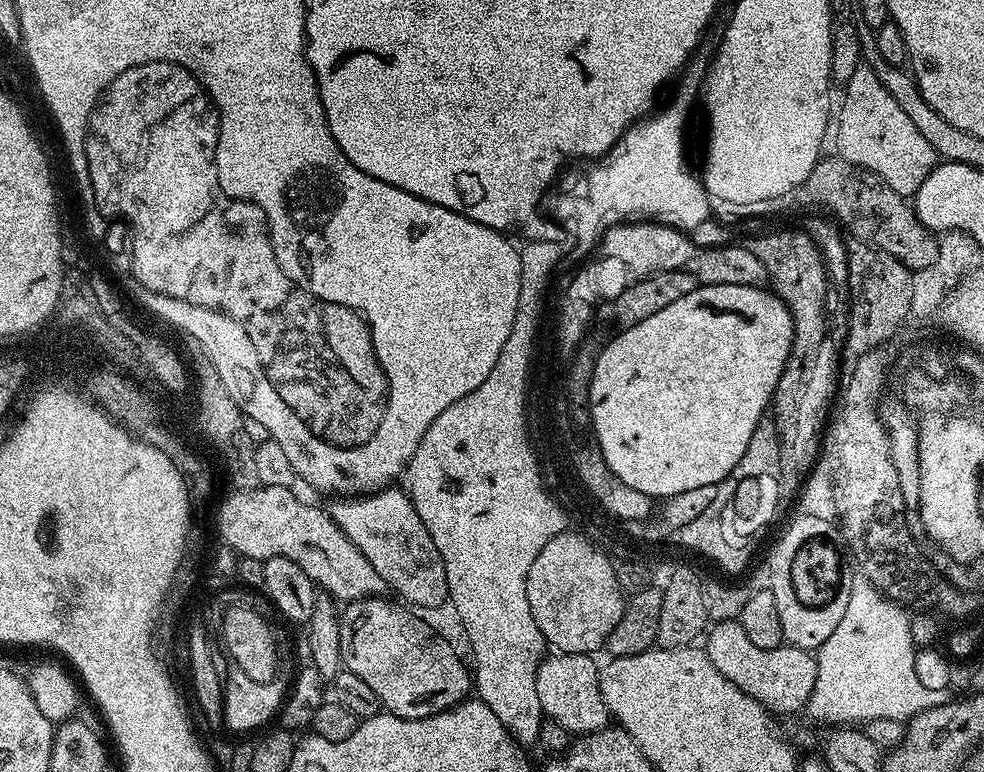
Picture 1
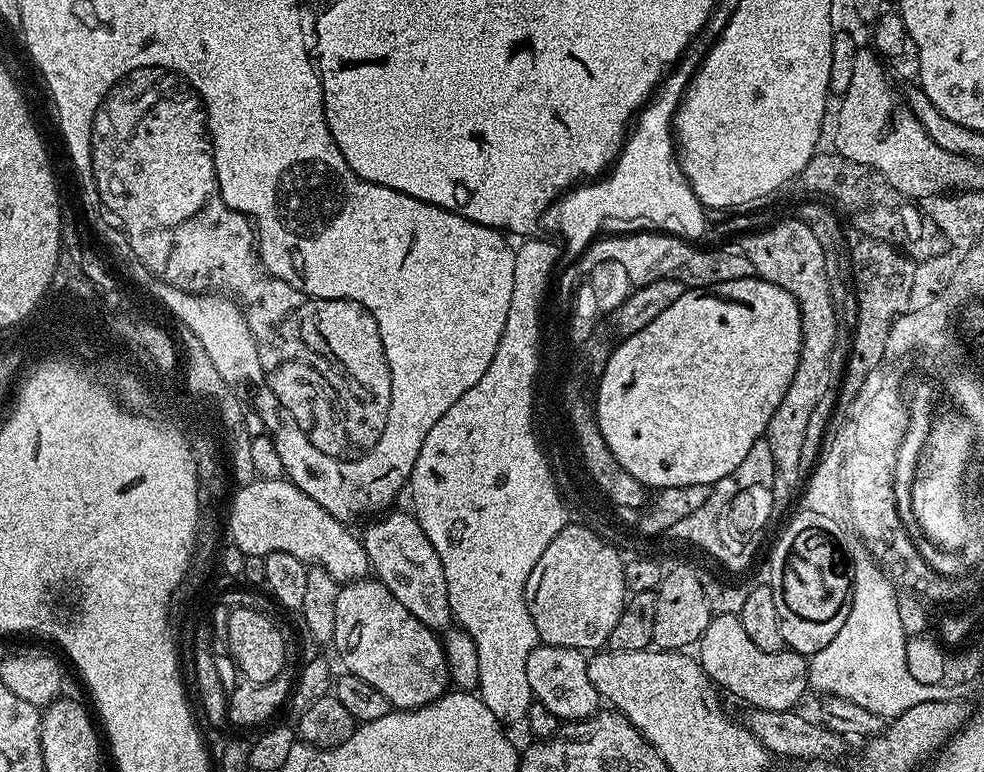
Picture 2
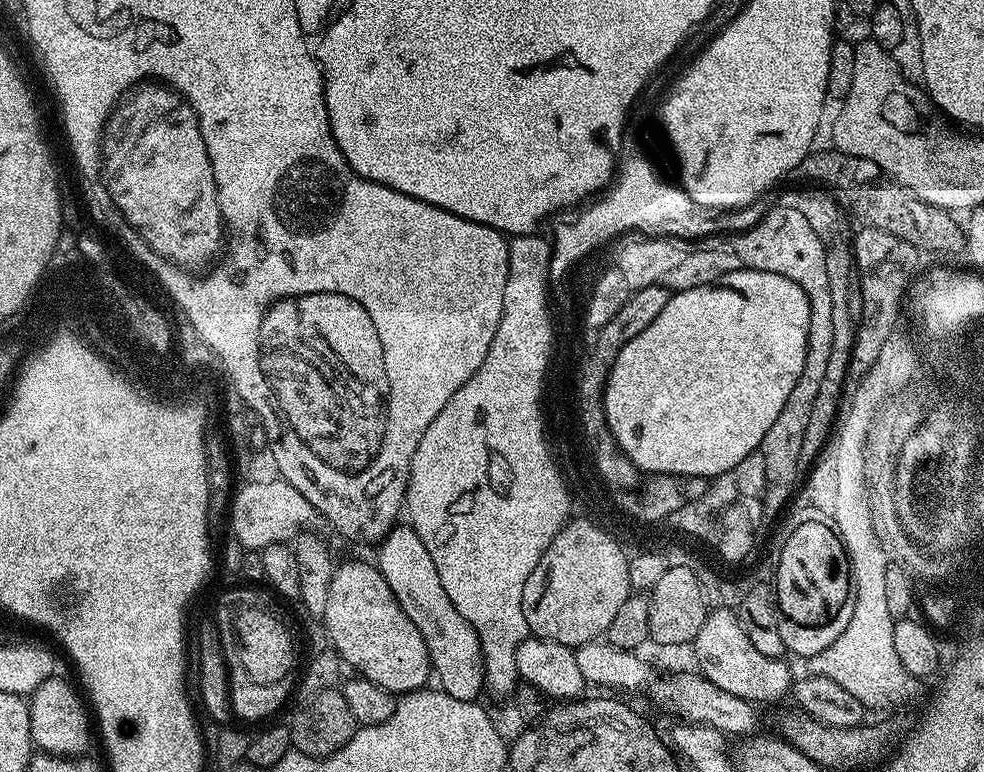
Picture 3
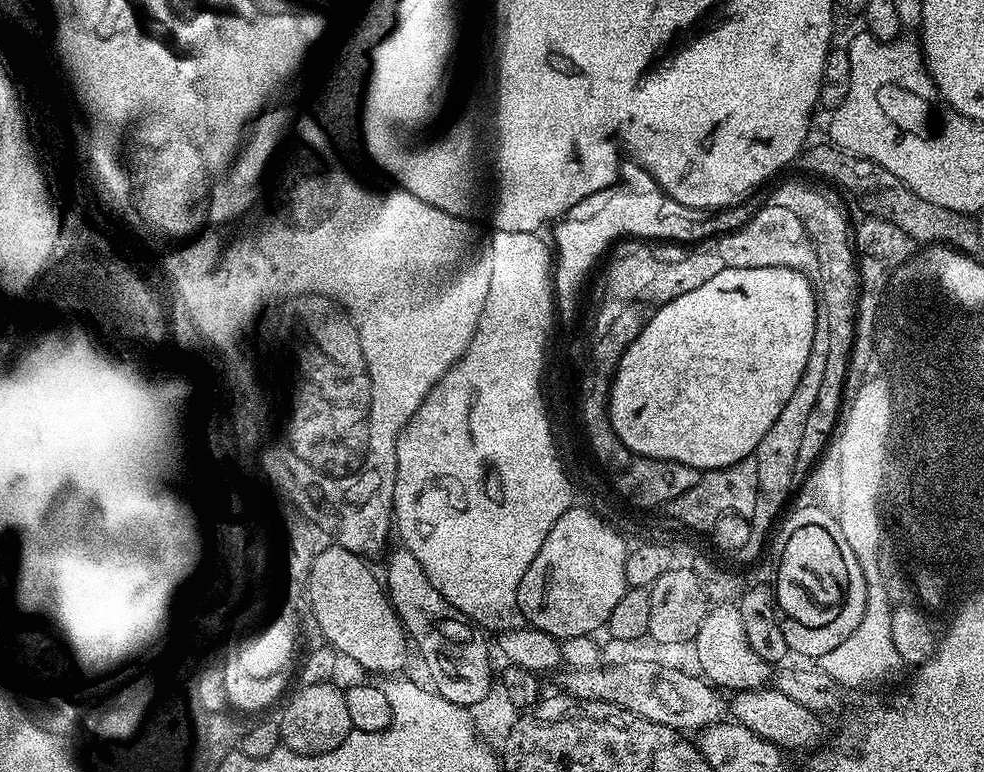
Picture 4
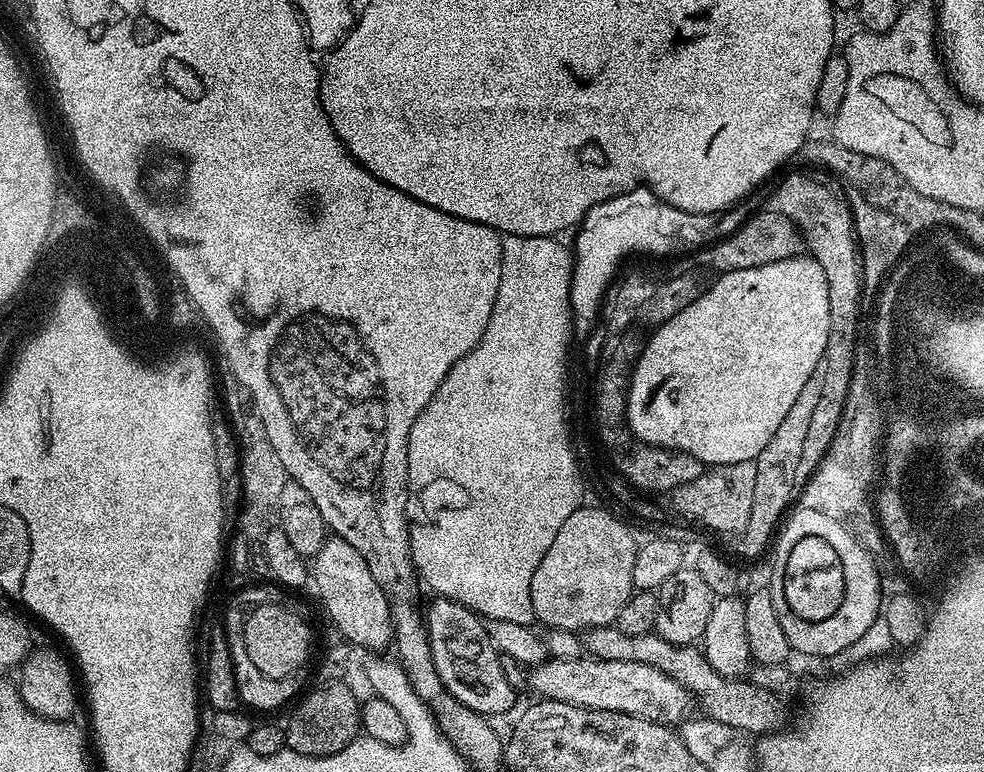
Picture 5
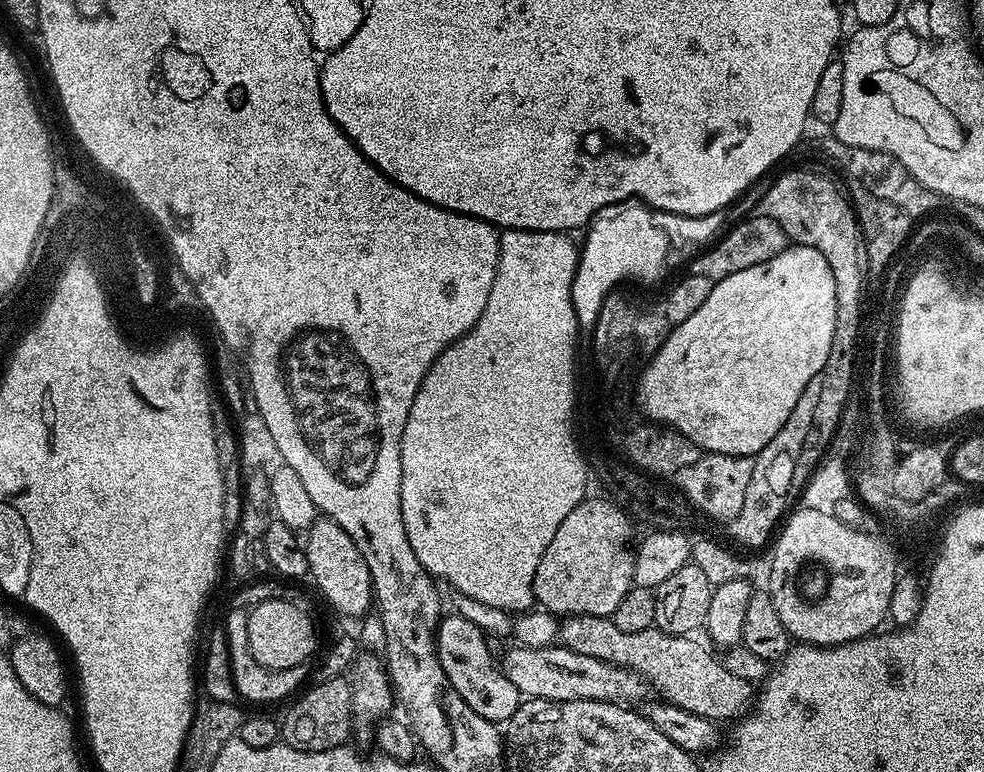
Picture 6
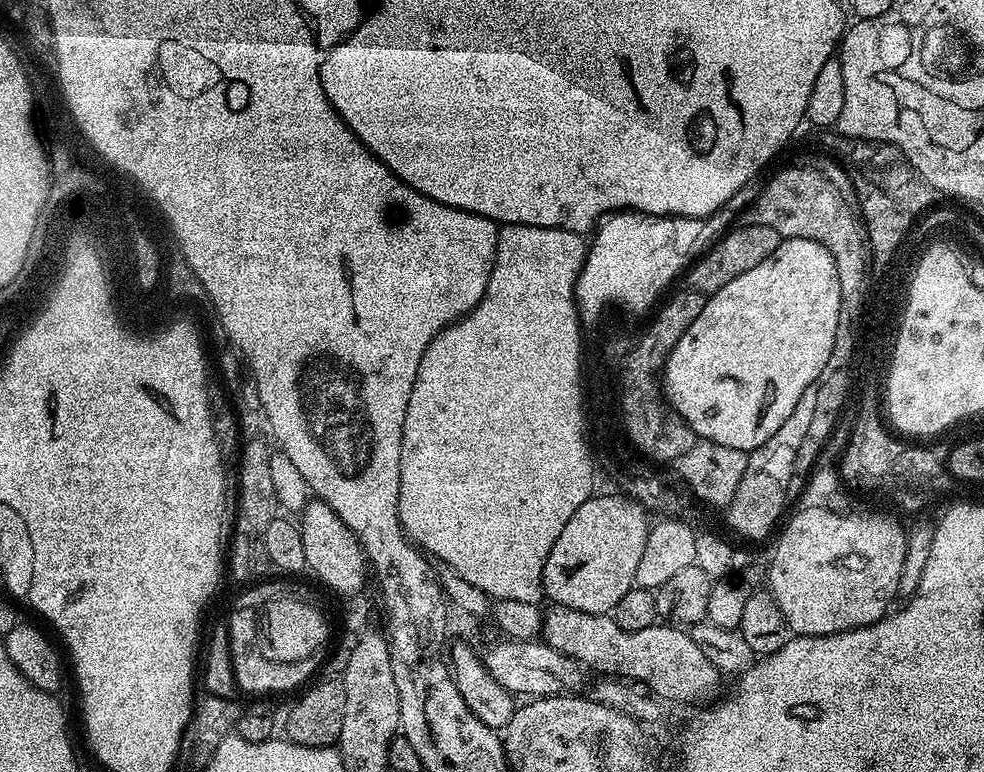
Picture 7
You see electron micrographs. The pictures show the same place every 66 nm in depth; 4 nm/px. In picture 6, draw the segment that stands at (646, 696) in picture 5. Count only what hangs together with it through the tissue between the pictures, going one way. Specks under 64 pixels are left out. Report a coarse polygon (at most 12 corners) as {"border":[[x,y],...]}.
{"border":[[515,646],[502,669],[521,697],[640,700],[622,666],[563,646]]}

